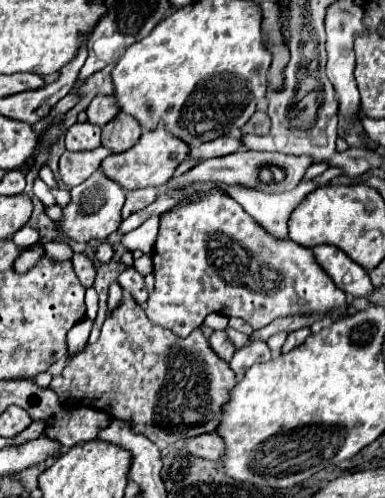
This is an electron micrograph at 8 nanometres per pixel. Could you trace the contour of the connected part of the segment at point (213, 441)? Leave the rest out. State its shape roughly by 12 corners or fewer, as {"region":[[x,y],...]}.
{"region":[[199,434],[185,442],[189,454],[207,460],[223,456],[223,440]]}

